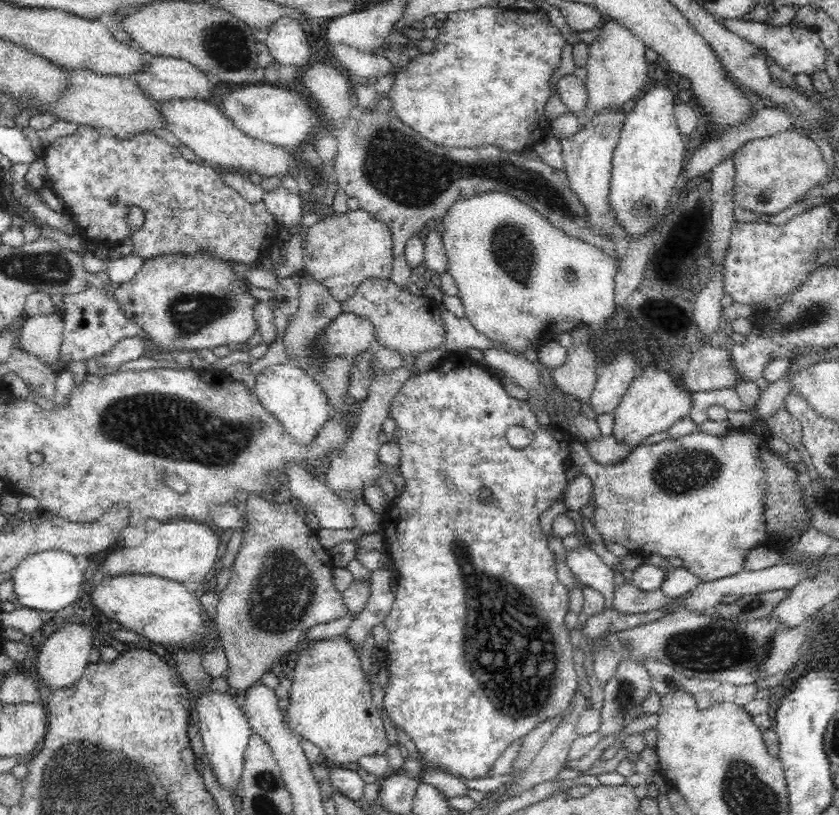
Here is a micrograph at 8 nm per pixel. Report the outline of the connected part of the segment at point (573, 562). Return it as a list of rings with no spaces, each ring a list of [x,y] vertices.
[[[579,544],[574,549],[565,551],[562,560],[578,580],[580,586],[592,587],[604,595],[604,609],[612,609],[614,604],[614,575],[590,549]]]

